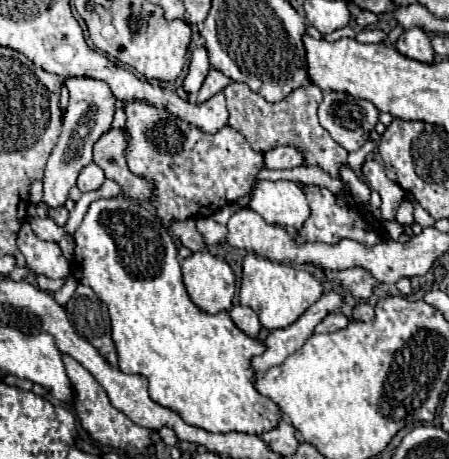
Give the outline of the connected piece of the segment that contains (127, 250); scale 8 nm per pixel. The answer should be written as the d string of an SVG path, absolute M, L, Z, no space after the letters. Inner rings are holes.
M126 196L94 200L74 232L74 244L72 276L80 284L90 286L108 306L112 340L118 350L118 368L126 374L146 376L150 382L150 398L154 398L154 402L180 414L186 424L218 434L262 434L278 424L278 406L270 398L260 396L250 380L252 370L248 362L252 356L264 352L264 344L238 330L228 312L208 314L190 300L182 282L174 240L152 210Z

